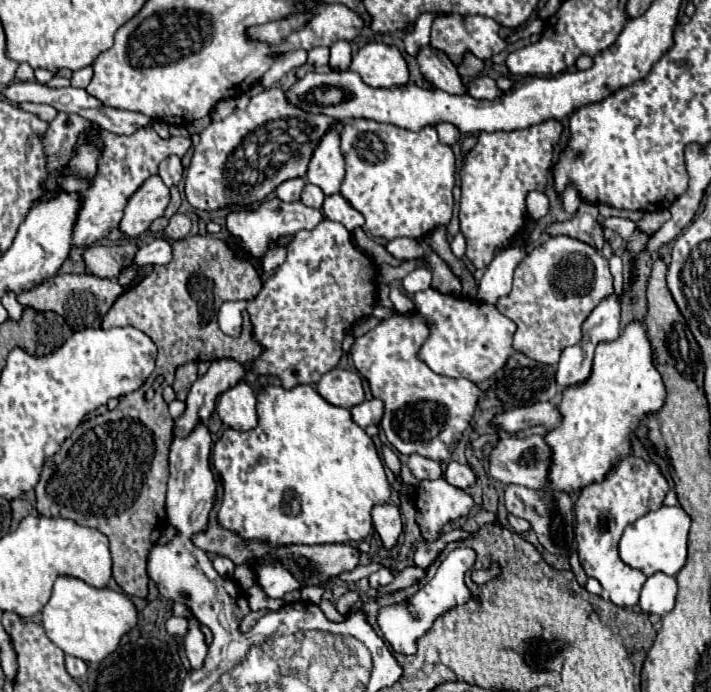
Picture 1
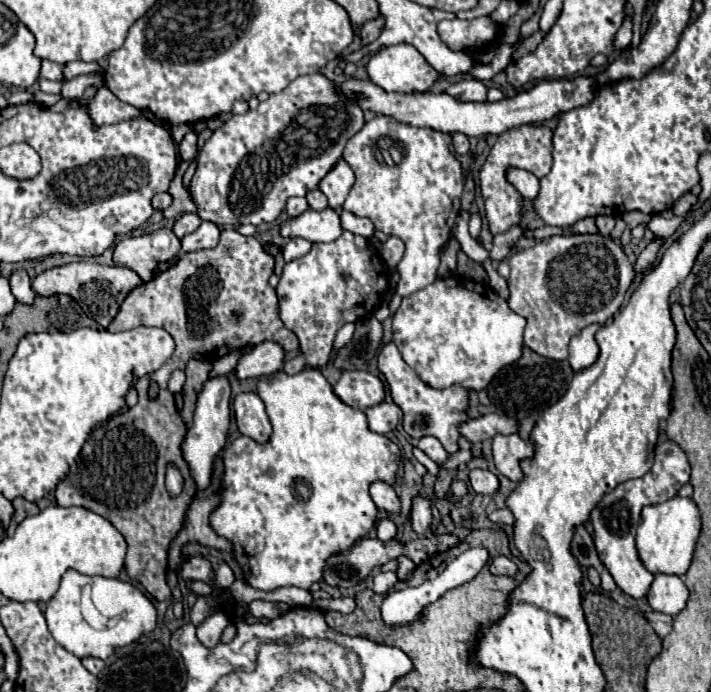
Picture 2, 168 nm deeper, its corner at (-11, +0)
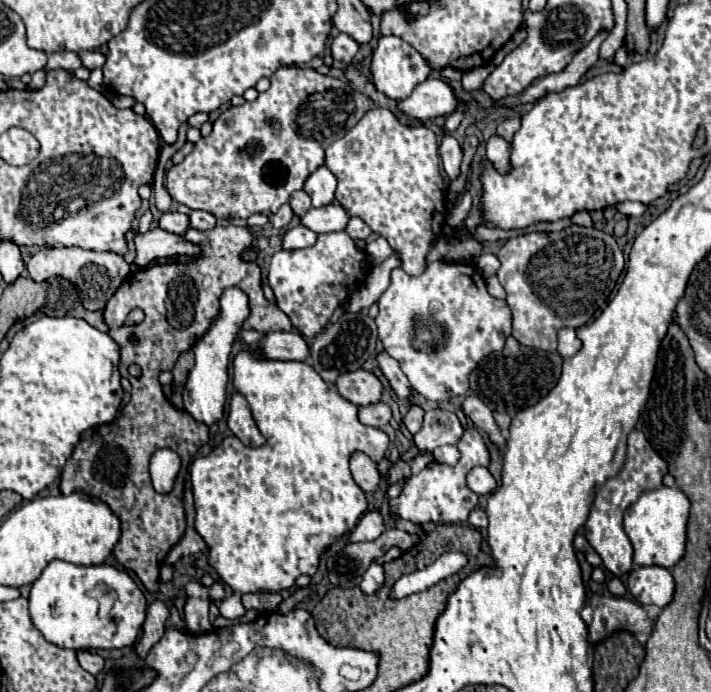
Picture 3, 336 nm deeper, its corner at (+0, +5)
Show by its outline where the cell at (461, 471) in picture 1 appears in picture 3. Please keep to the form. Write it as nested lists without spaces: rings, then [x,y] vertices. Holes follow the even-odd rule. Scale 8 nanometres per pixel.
[[[473,467],[467,473],[467,487],[477,495],[489,495],[495,491],[495,479],[487,467]]]

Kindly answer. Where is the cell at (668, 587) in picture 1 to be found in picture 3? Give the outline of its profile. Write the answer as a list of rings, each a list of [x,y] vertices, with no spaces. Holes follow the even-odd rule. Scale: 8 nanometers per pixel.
[[[649,565],[649,567],[635,567],[629,573],[627,587],[639,605],[665,607],[673,597],[675,581],[665,567]]]

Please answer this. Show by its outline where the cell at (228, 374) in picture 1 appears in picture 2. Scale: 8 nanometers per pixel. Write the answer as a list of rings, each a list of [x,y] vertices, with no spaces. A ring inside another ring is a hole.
[[[262,342],[258,346],[246,348],[236,364],[236,378],[262,378],[272,372],[282,370],[284,366],[284,350],[276,342]]]

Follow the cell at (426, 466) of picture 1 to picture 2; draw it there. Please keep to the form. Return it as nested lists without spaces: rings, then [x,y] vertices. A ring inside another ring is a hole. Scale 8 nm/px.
[[[426,436],[426,438],[418,440],[418,448],[420,448],[428,458],[432,458],[438,466],[448,460],[448,454],[446,454],[446,450],[442,448],[442,444],[440,444],[436,438],[432,438],[432,436]]]

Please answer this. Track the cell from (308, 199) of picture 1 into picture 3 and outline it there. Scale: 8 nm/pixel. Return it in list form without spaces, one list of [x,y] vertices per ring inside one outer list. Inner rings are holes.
[[[295,191],[289,199],[289,207],[297,217],[301,217],[305,215],[305,211],[311,209],[311,197],[305,191]]]

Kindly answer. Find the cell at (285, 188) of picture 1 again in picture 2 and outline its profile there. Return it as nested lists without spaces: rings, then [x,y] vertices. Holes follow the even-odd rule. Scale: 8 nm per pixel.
[[[296,196],[296,198],[290,198],[290,200],[288,200],[288,204],[286,204],[286,214],[288,214],[290,218],[294,218],[294,216],[302,214],[306,208],[308,208],[308,202],[306,202],[306,198],[302,198],[302,196]]]

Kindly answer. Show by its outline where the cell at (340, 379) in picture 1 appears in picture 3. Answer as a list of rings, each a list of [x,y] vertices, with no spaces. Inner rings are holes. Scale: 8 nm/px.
[[[363,369],[353,371],[353,373],[343,373],[337,379],[335,387],[353,405],[379,403],[381,393],[383,393],[381,381],[371,371],[363,371]]]

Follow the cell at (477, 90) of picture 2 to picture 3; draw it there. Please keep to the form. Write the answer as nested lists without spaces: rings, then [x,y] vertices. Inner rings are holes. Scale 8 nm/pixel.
[[[431,77],[419,83],[411,97],[407,97],[405,101],[397,101],[397,109],[401,115],[419,121],[449,115],[455,111],[455,107],[457,101],[453,89],[439,77]]]

